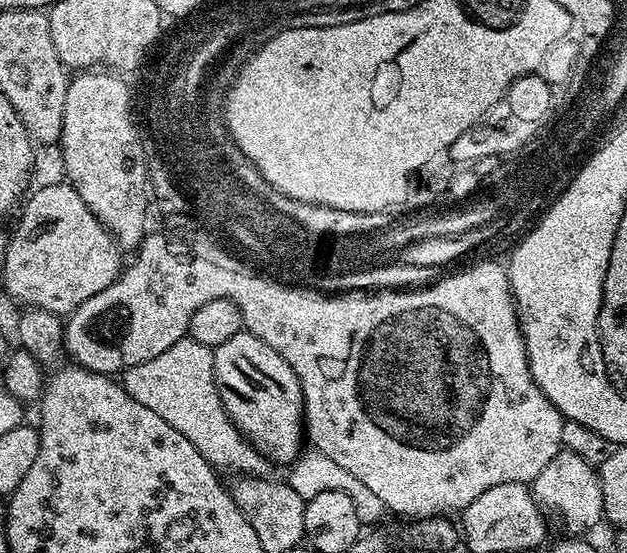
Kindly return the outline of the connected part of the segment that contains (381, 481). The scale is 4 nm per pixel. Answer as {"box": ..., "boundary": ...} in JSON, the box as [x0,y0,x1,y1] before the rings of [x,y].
{"box":[63,232,566,520],"boundary":[[[164,232],[146,234],[135,253],[132,255],[133,263],[126,265],[118,274],[116,280],[107,284],[103,292],[95,292],[91,300],[83,300],[79,308],[68,315],[63,322],[63,350],[70,354],[72,361],[97,374],[110,376],[120,375],[130,370],[135,364],[147,364],[147,360],[155,360],[159,352],[167,352],[181,338],[189,333],[189,321],[195,308],[203,308],[207,300],[226,298],[239,308],[242,327],[248,333],[259,336],[263,344],[271,344],[287,364],[295,372],[299,384],[303,388],[305,401],[305,430],[308,441],[323,456],[335,460],[339,468],[351,472],[355,480],[361,481],[379,500],[383,500],[386,511],[397,514],[407,514],[411,520],[423,518],[437,518],[440,516],[453,516],[465,510],[487,488],[495,488],[495,484],[511,484],[524,482],[531,484],[551,464],[551,460],[563,449],[561,437],[565,434],[566,419],[547,400],[545,393],[535,384],[529,371],[529,361],[525,351],[525,341],[521,335],[521,324],[517,321],[517,304],[513,296],[513,289],[509,286],[509,275],[506,267],[497,262],[481,262],[470,270],[461,270],[442,282],[434,281],[424,288],[394,288],[376,292],[354,292],[352,294],[330,294],[319,290],[302,288],[296,284],[286,284],[272,276],[261,272],[254,272],[251,266],[241,261],[236,253],[228,254],[228,249],[221,250],[193,250],[193,246],[185,243],[183,239]]]}

